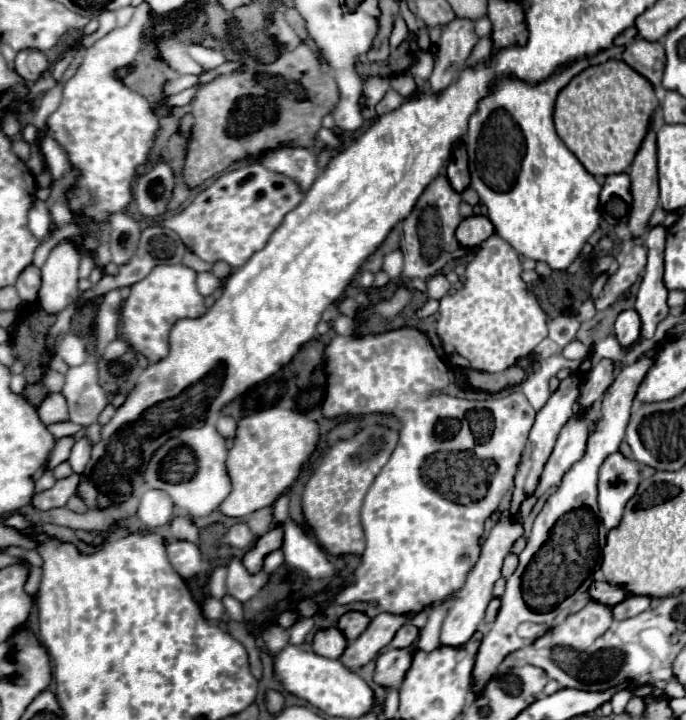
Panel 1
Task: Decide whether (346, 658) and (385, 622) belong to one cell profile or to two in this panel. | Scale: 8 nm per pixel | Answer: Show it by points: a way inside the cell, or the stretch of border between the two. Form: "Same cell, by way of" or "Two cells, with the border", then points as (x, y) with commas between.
Same cell, by way of (365, 639)

